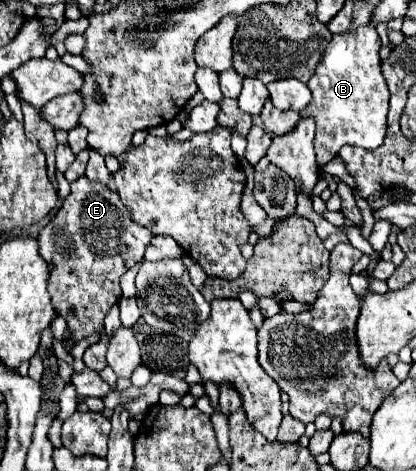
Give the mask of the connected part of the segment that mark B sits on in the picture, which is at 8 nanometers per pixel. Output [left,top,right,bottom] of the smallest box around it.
[301,24,389,166]

